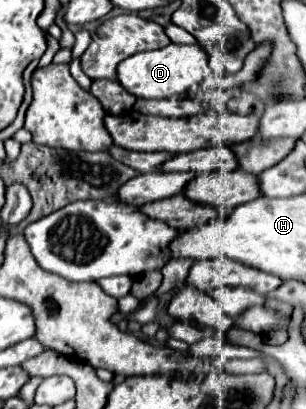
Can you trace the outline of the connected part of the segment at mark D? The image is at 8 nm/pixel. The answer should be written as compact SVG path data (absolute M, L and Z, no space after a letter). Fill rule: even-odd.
M168 44L160 50L146 50L122 60L116 68L118 82L126 88L126 92L134 94L136 98L170 98L186 92L194 82L202 82L210 74L208 56L198 46L180 46Z

